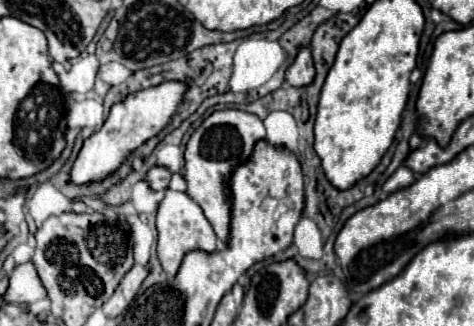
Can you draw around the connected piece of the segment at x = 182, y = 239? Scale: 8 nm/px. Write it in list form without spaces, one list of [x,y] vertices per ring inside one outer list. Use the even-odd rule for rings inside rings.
[[[166,191],[166,197],[160,203],[158,217],[156,217],[156,227],[158,227],[158,257],[164,267],[164,271],[174,277],[182,265],[182,259],[190,251],[206,251],[214,253],[218,249],[216,235],[208,219],[204,217],[204,211],[196,201],[192,201],[186,193],[180,191]]]

